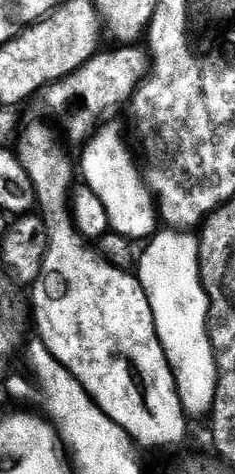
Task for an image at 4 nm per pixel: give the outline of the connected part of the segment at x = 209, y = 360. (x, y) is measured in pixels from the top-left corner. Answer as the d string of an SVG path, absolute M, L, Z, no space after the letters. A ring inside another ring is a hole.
M161 229L144 244L144 247L145 252L142 255L140 252L135 274L147 293L147 301L155 317L157 336L173 370L181 403L185 406L186 416L206 416L212 412L217 396L218 370L217 356L214 355L213 343L209 340L209 294L205 292L205 284L201 280L201 244L196 234L184 233L179 229Z

